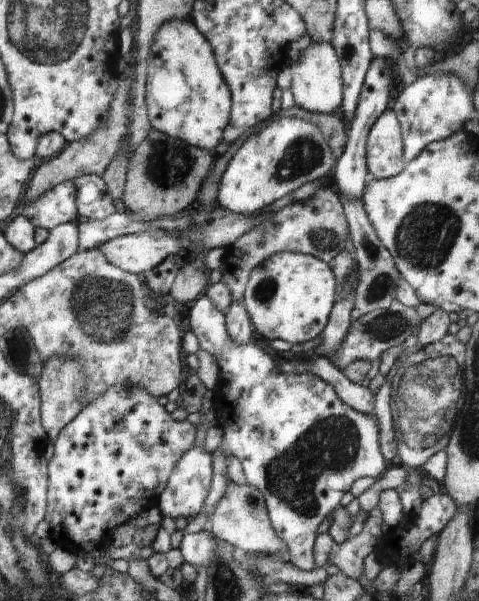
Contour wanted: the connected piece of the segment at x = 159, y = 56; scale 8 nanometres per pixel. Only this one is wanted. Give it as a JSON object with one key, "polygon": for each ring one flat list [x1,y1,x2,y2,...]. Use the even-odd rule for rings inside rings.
{"polygon":[[170,20,165,23,165,28,159,28,157,33,157,44,153,44,153,60,149,60,149,114,153,116,152,128,156,131,165,133,167,136,177,137,179,140,185,140,187,144,192,144,195,148,202,148,208,151,213,150,219,142,221,136,224,136,223,130,227,130,228,124,231,122,231,89,227,86,215,57,213,56,213,49,207,39,201,34,197,25,194,25,191,20]]}

